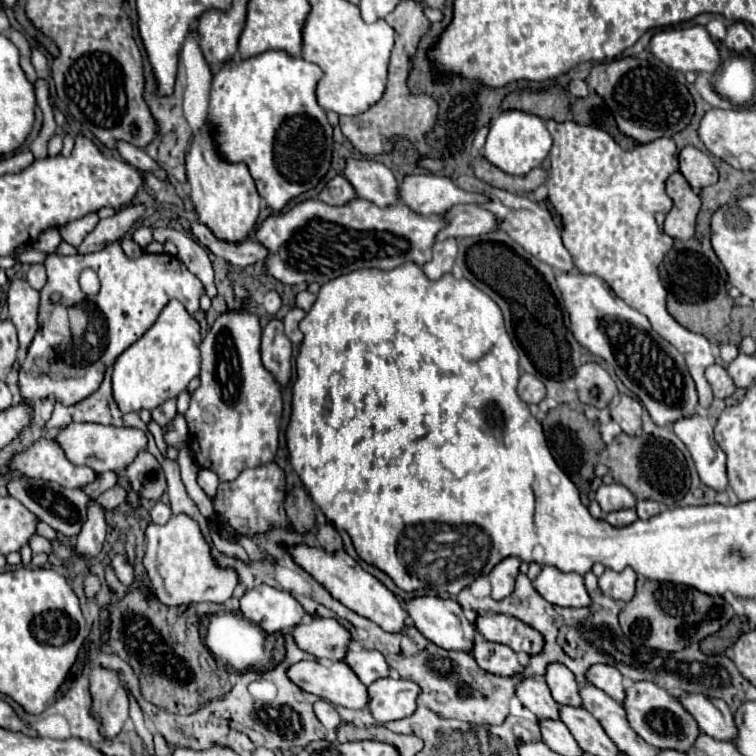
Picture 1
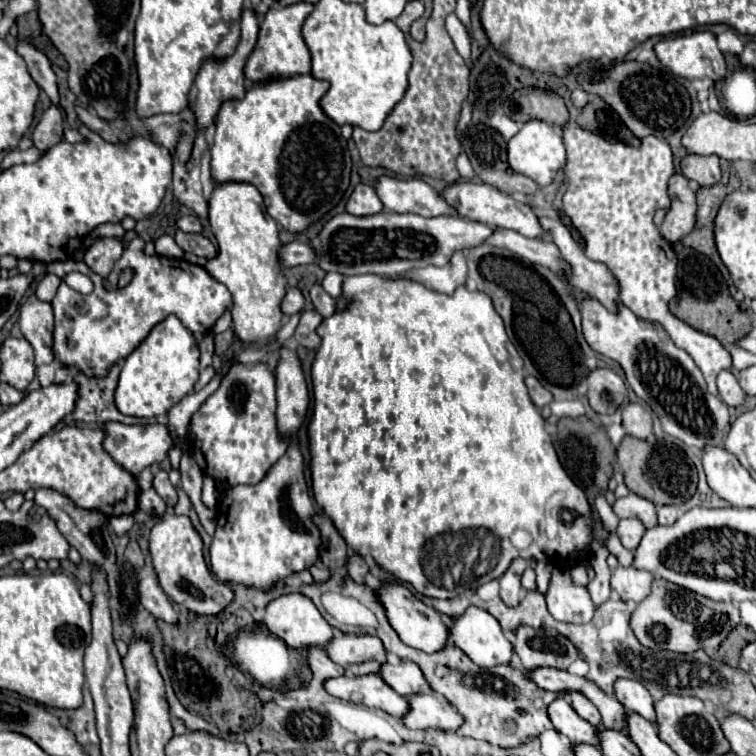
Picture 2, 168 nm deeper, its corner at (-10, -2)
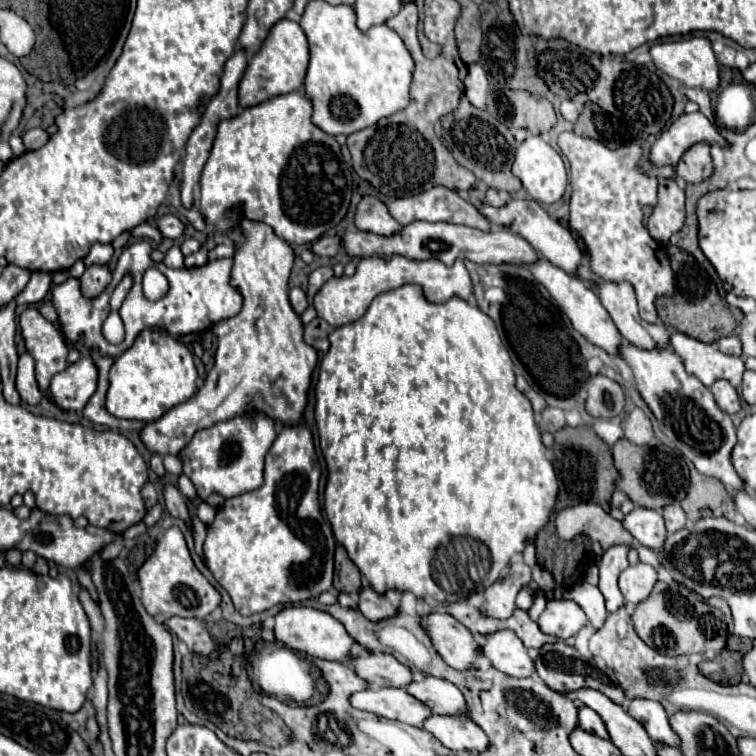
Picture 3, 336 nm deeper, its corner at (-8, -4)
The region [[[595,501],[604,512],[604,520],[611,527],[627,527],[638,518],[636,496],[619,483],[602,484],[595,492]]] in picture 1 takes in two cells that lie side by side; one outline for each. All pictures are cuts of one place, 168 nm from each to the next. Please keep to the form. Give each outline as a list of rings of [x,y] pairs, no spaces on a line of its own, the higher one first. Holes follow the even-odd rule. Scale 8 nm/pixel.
[[[619,483],[602,484],[595,494],[595,501],[600,505],[604,514],[636,508],[636,496]]]
[[[626,509],[605,514],[603,519],[606,520],[606,523],[611,525],[611,527],[621,528],[627,527],[639,518],[635,509]]]

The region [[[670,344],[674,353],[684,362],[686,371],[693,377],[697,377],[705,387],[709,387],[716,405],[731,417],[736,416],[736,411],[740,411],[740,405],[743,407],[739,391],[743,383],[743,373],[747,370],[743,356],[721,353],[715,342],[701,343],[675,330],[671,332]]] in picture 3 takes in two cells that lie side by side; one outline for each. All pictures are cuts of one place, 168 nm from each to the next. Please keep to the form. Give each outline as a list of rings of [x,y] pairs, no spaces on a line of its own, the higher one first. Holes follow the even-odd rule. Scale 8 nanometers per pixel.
[[[673,330],[670,344],[674,353],[684,362],[686,371],[697,377],[705,387],[725,380],[740,389],[743,373],[747,370],[743,356],[721,353],[713,343],[701,343],[685,333]]]
[[[725,380],[715,381],[709,390],[712,396],[714,396],[716,405],[722,411],[729,413],[731,417],[736,416],[736,411],[740,411],[740,405],[743,407],[739,389],[734,388],[730,382]]]

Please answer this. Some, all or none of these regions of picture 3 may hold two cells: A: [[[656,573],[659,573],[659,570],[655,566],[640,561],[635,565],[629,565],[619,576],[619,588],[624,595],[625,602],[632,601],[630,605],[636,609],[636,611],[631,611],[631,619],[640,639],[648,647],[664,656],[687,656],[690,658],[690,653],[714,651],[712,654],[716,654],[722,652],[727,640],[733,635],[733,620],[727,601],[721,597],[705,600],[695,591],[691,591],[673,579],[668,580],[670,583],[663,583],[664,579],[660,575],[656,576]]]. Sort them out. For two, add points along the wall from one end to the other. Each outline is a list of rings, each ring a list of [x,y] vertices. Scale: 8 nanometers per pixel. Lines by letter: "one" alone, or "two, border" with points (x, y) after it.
A: two, border (661, 578), (653, 585), (649, 594), (643, 600), (633, 605)

